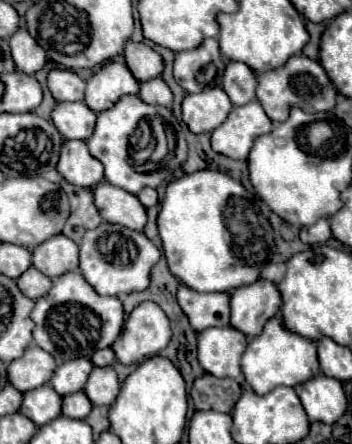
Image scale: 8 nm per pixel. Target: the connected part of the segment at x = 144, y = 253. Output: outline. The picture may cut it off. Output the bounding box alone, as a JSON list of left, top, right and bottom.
[79,223,161,295]

